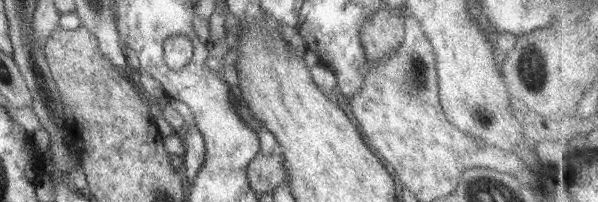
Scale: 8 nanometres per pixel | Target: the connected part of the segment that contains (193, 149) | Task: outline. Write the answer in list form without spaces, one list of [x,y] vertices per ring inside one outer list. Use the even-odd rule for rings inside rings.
[[[169,98],[168,104],[173,107],[186,121],[185,127],[181,133],[183,136],[183,145],[186,147],[183,164],[186,166],[186,186],[191,186],[193,180],[197,177],[199,169],[205,159],[205,141],[200,130],[196,127],[194,113],[186,103]]]

